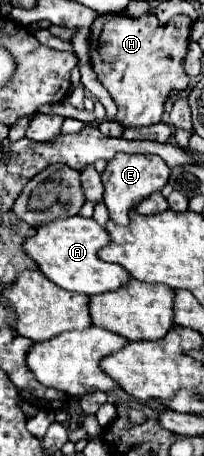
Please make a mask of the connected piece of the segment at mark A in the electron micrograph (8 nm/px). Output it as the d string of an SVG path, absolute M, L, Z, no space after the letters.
M80 215L68 219L56 219L36 227L36 235L26 239L24 251L38 263L38 269L66 291L76 291L84 295L100 295L116 291L132 279L132 275L114 265L98 259L98 251L108 245L108 231L94 219L84 219Z

